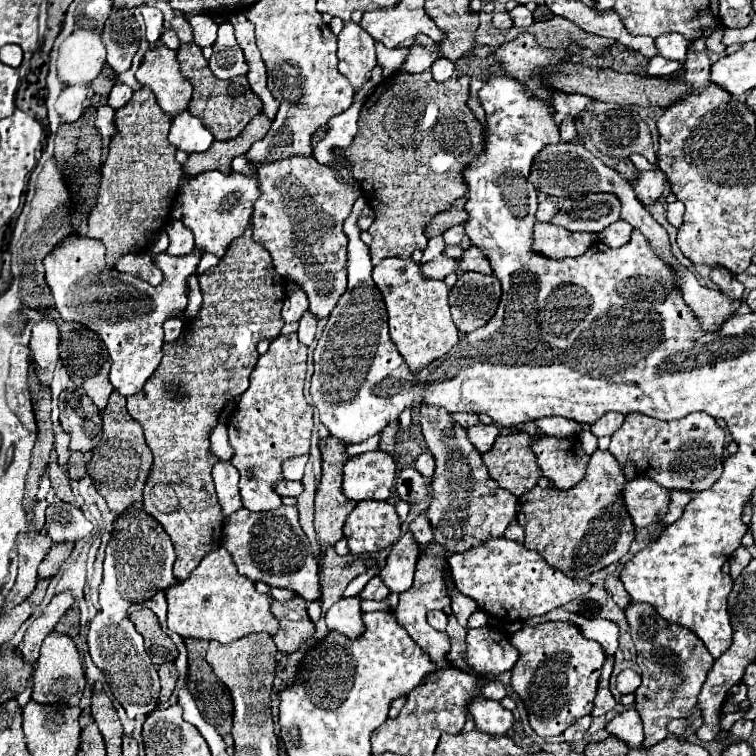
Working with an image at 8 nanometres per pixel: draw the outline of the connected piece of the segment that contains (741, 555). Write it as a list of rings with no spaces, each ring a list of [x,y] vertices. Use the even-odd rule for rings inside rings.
[[[738,547],[738,549],[734,551],[734,555],[732,555],[730,577],[732,577],[732,579],[736,579],[736,577],[742,573],[742,569],[748,565],[748,561],[750,561],[750,559],[752,559],[752,557],[750,557],[748,549],[746,549],[746,547]]]

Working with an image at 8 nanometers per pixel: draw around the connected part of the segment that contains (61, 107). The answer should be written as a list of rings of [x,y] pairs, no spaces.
[[[70,85],[62,89],[62,93],[56,99],[56,111],[60,113],[62,121],[72,123],[82,115],[86,93],[88,93],[88,85]]]

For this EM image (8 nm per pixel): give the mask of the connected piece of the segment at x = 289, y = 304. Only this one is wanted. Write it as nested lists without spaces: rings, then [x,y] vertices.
[[[300,285],[294,287],[294,291],[286,297],[284,307],[282,307],[282,319],[284,323],[294,323],[300,321],[300,317],[304,315],[304,311],[308,311],[308,299],[302,291]]]

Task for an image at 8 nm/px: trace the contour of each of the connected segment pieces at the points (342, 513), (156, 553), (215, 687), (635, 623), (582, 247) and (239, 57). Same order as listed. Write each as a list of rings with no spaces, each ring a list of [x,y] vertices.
[[[328,435],[326,439],[318,441],[320,453],[322,453],[322,477],[318,483],[318,491],[316,491],[316,517],[314,517],[314,525],[316,525],[316,535],[320,545],[328,547],[334,545],[336,541],[340,541],[342,535],[342,527],[344,521],[348,519],[350,511],[356,507],[356,503],[348,497],[344,497],[342,493],[342,475],[344,475],[344,461],[350,459],[350,455],[346,453],[346,445],[344,441],[336,441],[336,437]]]
[[[130,507],[120,513],[110,535],[104,559],[104,581],[100,585],[100,613],[92,619],[88,631],[90,655],[96,667],[106,675],[108,685],[120,705],[126,709],[128,717],[146,717],[158,705],[160,695],[160,679],[156,673],[156,665],[150,661],[144,651],[144,639],[128,623],[128,607],[132,603],[142,603],[158,593],[158,589],[168,589],[176,585],[176,577],[172,575],[172,565],[176,561],[176,553],[172,541],[164,527],[152,519],[146,511],[138,511]]]
[[[186,639],[186,647],[188,647],[188,689],[192,693],[192,697],[196,699],[196,705],[202,713],[202,717],[216,727],[216,731],[220,733],[220,737],[224,739],[224,743],[228,745],[228,751],[232,753],[232,735],[230,735],[230,725],[232,725],[232,699],[228,689],[218,681],[218,677],[214,675],[212,667],[206,663],[206,649],[208,649],[208,641],[204,639]]]
[[[630,603],[626,607],[630,635],[636,645],[636,663],[640,667],[642,685],[636,689],[636,711],[644,719],[644,745],[652,747],[666,739],[666,725],[678,717],[690,717],[696,707],[696,697],[712,669],[712,655],[690,629],[664,621],[648,603]]]
[[[540,221],[534,225],[532,239],[532,249],[548,259],[580,257],[598,241],[596,233],[572,233],[564,227]]]
[[[224,21],[218,29],[218,39],[212,45],[214,53],[210,57],[210,69],[218,79],[232,79],[238,75],[246,75],[248,73],[248,63],[244,59],[244,53],[240,49],[240,45],[236,43],[232,25],[228,21]]]

